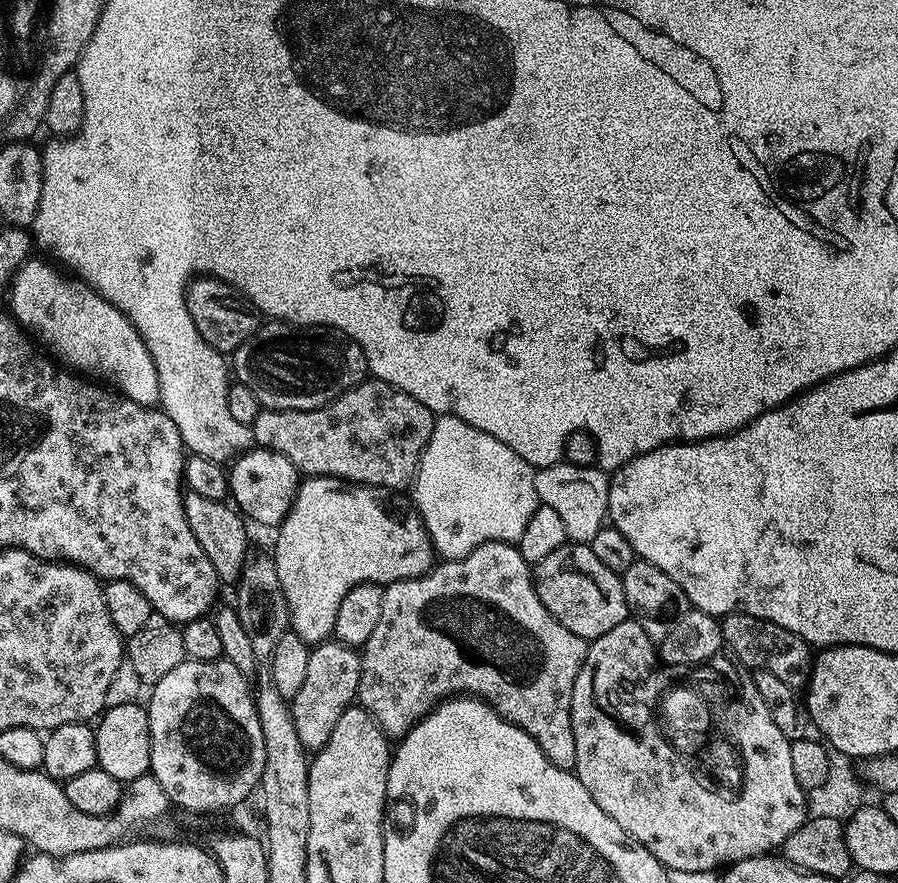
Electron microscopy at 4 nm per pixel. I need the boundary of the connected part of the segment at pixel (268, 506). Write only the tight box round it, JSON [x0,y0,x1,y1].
[227,446,302,530]

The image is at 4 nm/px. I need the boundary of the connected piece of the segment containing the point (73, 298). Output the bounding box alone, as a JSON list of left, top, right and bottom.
[6,258,160,405]

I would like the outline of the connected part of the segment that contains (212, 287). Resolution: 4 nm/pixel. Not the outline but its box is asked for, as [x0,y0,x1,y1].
[184,276,262,354]

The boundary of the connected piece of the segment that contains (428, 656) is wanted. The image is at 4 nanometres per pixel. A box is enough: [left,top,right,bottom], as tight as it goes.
[356,540,589,770]

